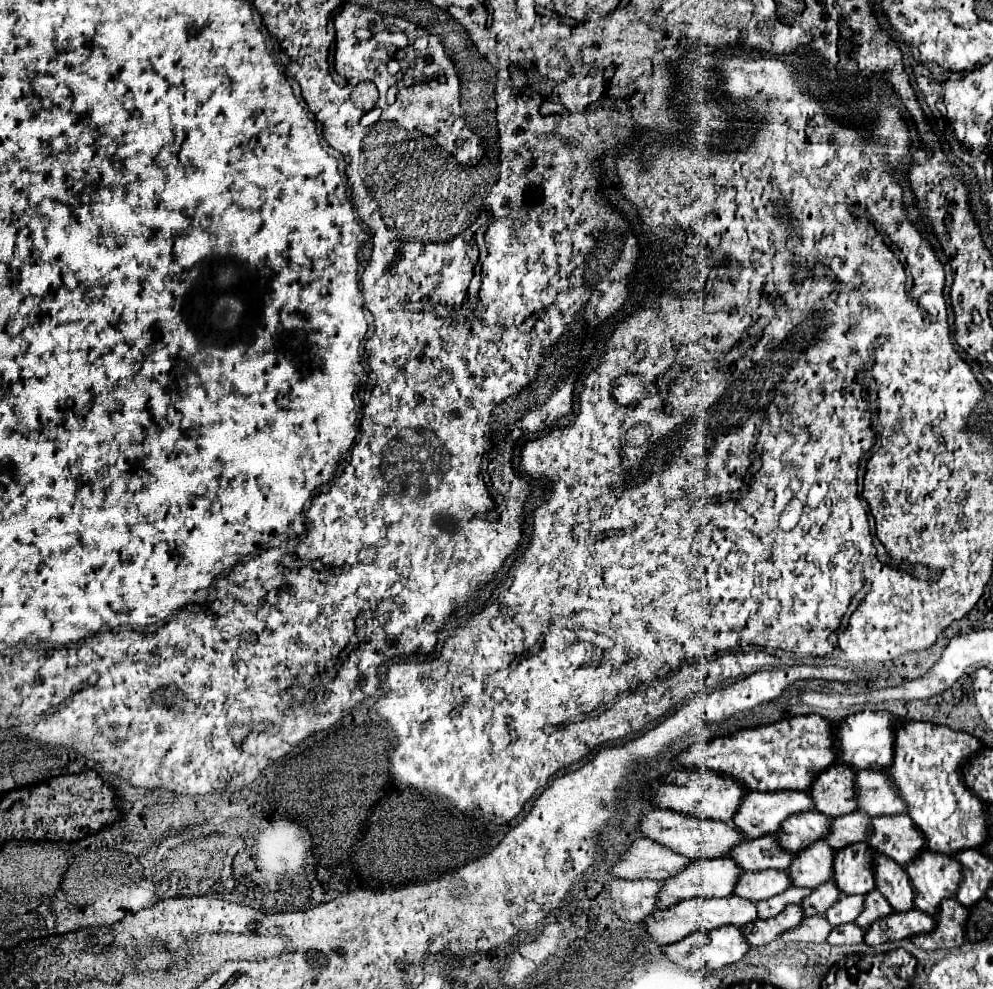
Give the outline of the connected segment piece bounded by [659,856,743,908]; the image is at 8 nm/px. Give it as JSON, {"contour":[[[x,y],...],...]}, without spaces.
{"contour":[[[729,856],[695,860],[689,868],[663,882],[659,892],[659,908],[669,908],[679,900],[695,896],[731,896],[741,874],[743,872],[739,872],[739,866]]]}

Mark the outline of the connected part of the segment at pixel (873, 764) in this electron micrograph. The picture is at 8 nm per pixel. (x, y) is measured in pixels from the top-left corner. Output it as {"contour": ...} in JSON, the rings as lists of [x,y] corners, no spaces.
{"contour":[[[865,710],[853,716],[847,716],[837,732],[837,744],[839,744],[839,762],[851,764],[857,770],[887,770],[891,768],[891,760],[895,758],[895,728],[899,728],[901,718],[889,714],[889,712],[873,712]]]}

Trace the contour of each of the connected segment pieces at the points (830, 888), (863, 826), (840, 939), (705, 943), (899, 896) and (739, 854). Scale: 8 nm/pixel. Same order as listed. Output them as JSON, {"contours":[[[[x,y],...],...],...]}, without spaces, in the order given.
{"contours":[[[[827,882],[827,884],[815,888],[813,894],[801,902],[801,908],[803,908],[805,916],[817,916],[817,914],[827,912],[827,908],[831,908],[831,904],[835,904],[835,900],[839,900],[839,896],[841,896],[841,892],[839,892],[839,888],[835,888],[835,882]]],[[[851,812],[847,816],[839,816],[833,820],[827,842],[831,848],[847,848],[847,844],[865,842],[871,832],[871,816],[863,816],[861,812]]],[[[841,924],[841,926],[833,928],[827,942],[829,944],[839,944],[839,946],[843,946],[843,944],[861,944],[863,936],[865,936],[865,930],[859,928],[857,924]]],[[[721,926],[721,928],[715,928],[711,932],[703,932],[703,930],[693,932],[687,938],[683,938],[681,942],[669,944],[667,948],[663,948],[663,952],[675,964],[679,964],[681,968],[687,968],[687,970],[705,970],[705,968],[717,970],[721,966],[727,966],[727,964],[741,960],[749,952],[749,944],[747,944],[747,938],[743,936],[743,930],[739,926]]],[[[875,854],[875,886],[895,912],[907,912],[913,908],[913,886],[905,868],[883,854]]],[[[761,836],[759,840],[747,840],[735,846],[729,856],[743,870],[787,870],[787,864],[795,858],[793,852],[787,852],[779,846],[777,836]]]]}

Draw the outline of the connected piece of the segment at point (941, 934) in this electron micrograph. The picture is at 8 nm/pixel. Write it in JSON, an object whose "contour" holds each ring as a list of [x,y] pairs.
{"contour":[[[955,898],[943,900],[939,906],[939,914],[935,916],[937,928],[931,934],[913,936],[911,942],[923,950],[937,948],[953,948],[965,942],[965,924],[967,924],[967,908],[959,904]]]}

